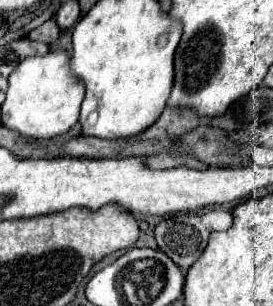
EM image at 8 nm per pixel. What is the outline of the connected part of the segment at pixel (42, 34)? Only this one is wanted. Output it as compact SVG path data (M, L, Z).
M49 19L41 27L37 27L37 29L31 31L31 39L33 41L39 39L39 41L43 41L47 45L55 45L57 37L59 37L59 31L55 31L55 19Z

